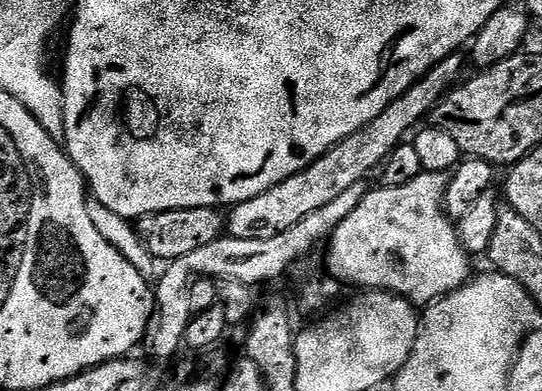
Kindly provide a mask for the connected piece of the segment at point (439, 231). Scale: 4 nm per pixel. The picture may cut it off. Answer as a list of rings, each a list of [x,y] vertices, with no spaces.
[[[424,171],[405,186],[379,186],[376,192],[375,189],[368,191],[357,210],[353,210],[353,214],[349,214],[329,238],[327,268],[332,273],[328,273],[344,285],[356,284],[359,290],[394,292],[416,306],[430,306],[463,287],[473,276],[472,257],[463,248],[459,229],[445,211],[448,179],[448,173]]]

